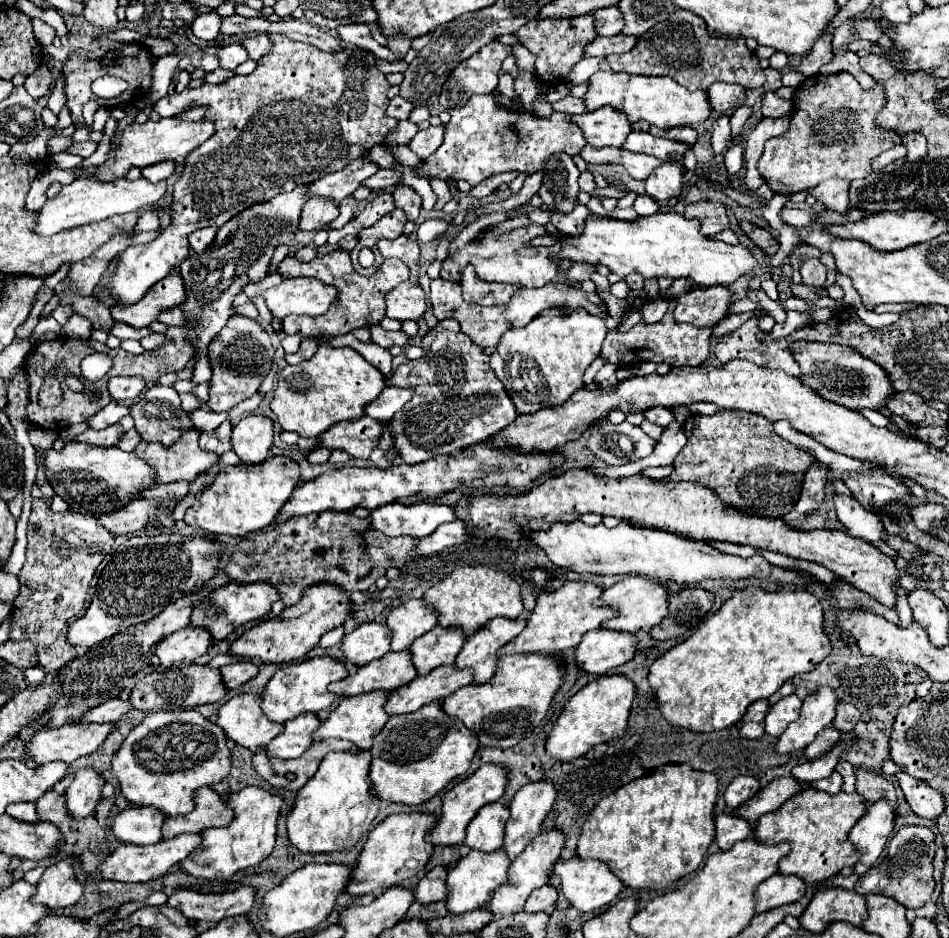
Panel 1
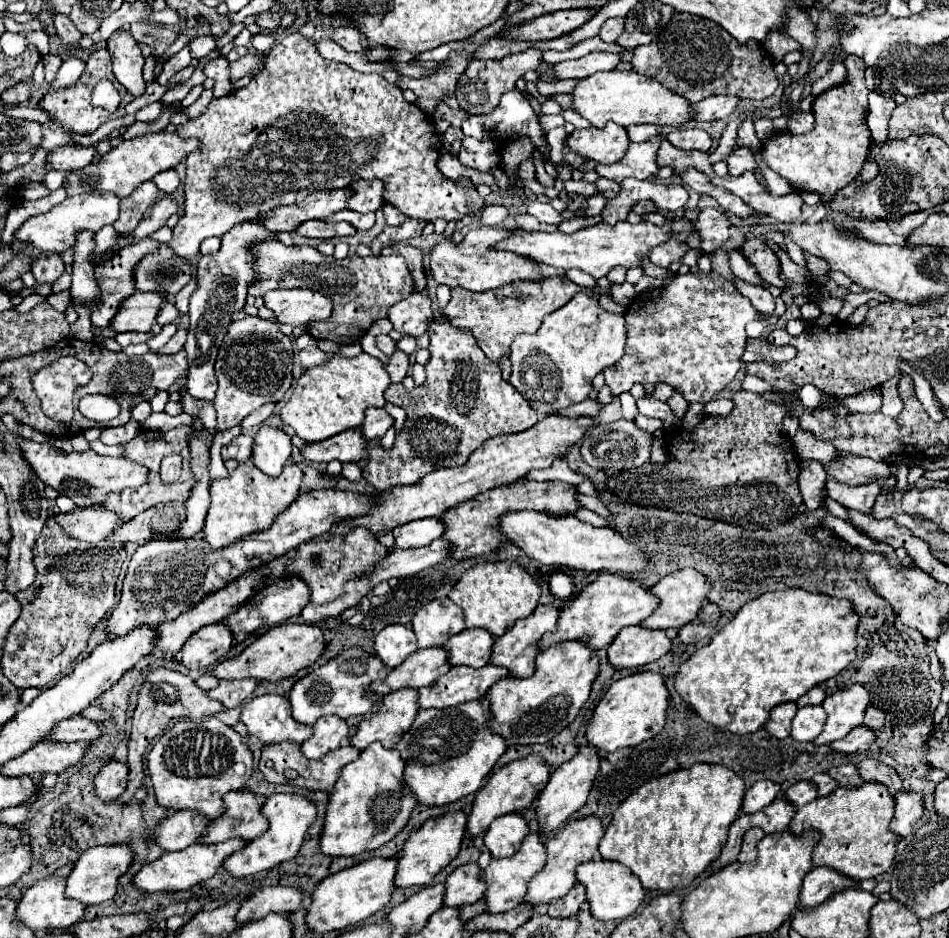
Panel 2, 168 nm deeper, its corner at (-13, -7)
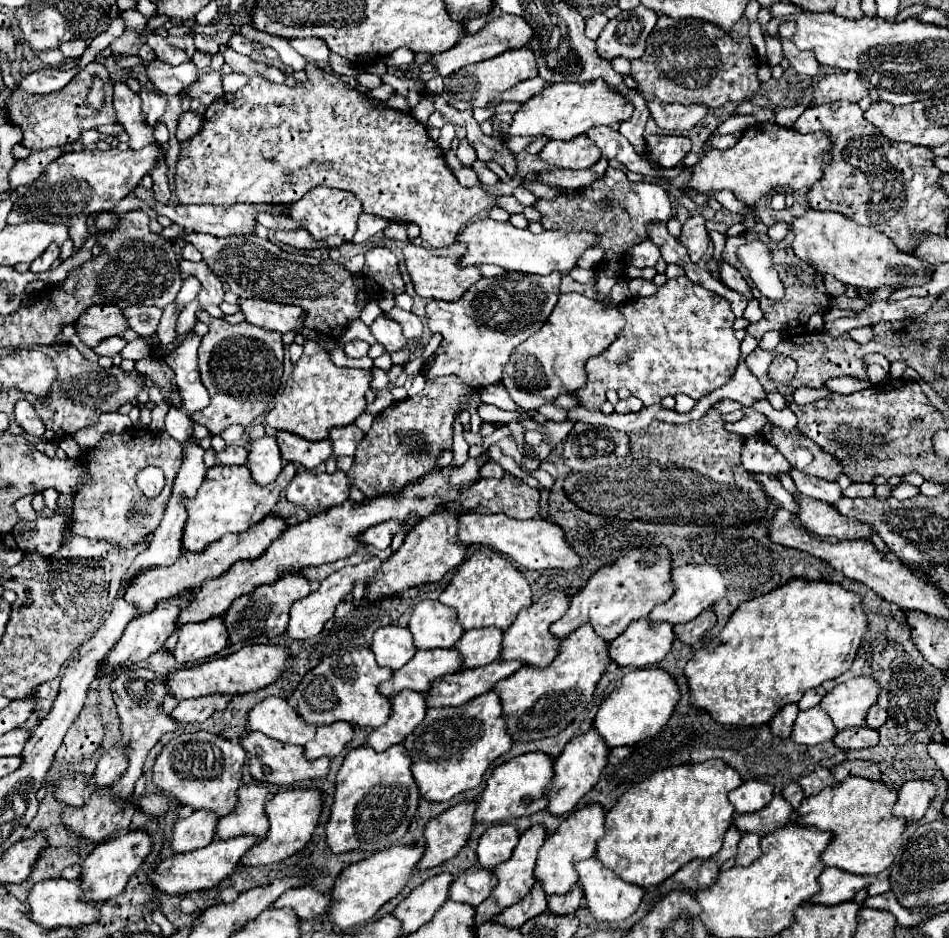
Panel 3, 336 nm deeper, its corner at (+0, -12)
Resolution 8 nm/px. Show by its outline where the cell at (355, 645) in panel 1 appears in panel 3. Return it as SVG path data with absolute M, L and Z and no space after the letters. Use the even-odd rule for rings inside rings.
M397 625L377 629L373 635L371 649L377 657L377 663L381 667L391 667L391 669L401 669L417 653L409 629Z

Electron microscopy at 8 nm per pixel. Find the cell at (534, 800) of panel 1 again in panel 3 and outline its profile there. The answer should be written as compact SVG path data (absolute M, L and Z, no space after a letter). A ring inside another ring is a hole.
M589 729L583 735L573 737L563 753L555 759L555 777L553 777L553 789L549 791L549 811L553 815L565 815L569 811L573 811L573 807L577 805L577 801L599 781L603 767L607 765L607 755L609 755L609 747L607 743L603 743L601 735L597 735L597 729Z

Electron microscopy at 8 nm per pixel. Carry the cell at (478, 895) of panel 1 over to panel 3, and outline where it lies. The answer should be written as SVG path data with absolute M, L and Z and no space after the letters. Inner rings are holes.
M537 823L529 827L509 861L497 865L493 871L499 877L499 885L493 891L493 897L497 899L499 907L509 907L525 897L529 889L535 883L535 863L537 863L537 851L543 845L547 837L547 829Z

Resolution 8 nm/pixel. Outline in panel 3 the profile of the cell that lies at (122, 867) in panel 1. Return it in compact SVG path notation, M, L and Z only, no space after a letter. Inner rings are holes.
M243 835L243 837L235 837L235 839L215 839L211 845L191 851L191 853L179 853L173 855L165 861L159 863L159 867L151 873L151 881L155 883L155 887L159 887L165 893L171 895L185 895L191 891L201 891L201 889L213 889L217 887L223 879L231 877L235 873L235 867L239 865L241 857L261 841L261 837L253 837L253 835Z

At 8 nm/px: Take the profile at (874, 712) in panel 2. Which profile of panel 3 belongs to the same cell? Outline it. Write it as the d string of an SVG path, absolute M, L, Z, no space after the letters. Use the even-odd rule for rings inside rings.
M873 705L869 709L869 713L867 713L867 721L865 723L869 727L873 727L873 729L879 729L885 723L885 719L887 719L887 711L883 707L879 707L879 705Z

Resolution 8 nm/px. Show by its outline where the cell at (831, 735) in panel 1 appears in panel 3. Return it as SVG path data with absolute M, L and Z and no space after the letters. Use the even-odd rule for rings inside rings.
M859 725L859 727L849 727L849 729L841 729L833 743L841 749L867 749L867 747L875 747L877 745L877 731L867 727L867 725Z

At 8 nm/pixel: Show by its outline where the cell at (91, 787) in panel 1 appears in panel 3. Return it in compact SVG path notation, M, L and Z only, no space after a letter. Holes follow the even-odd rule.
M115 745L109 751L105 751L101 755L101 759L97 761L97 769L93 773L95 783L99 787L109 787L113 785L117 779L121 779L121 775L127 771L127 755L125 755L125 747L123 745Z

